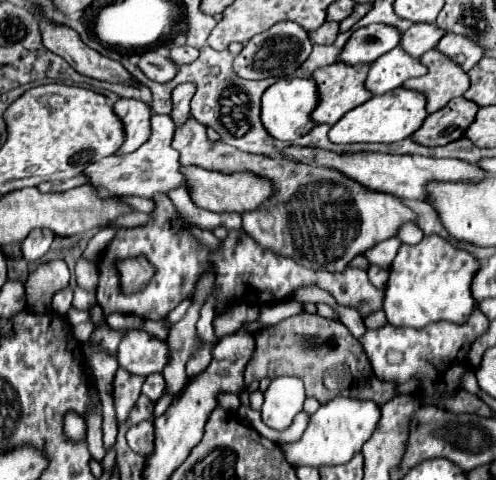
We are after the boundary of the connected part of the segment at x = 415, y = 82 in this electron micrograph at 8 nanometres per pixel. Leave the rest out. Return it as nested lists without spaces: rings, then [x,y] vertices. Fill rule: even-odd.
[[[429,50],[421,56],[421,62],[429,68],[427,74],[411,78],[403,86],[425,92],[429,114],[447,106],[451,98],[463,96],[467,92],[469,76],[449,56],[441,54],[439,50]]]

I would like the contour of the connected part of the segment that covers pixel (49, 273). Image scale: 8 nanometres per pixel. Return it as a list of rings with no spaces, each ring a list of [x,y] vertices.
[[[51,260],[39,264],[25,282],[27,286],[27,310],[45,312],[51,306],[51,298],[59,288],[69,284],[69,270],[63,260]]]

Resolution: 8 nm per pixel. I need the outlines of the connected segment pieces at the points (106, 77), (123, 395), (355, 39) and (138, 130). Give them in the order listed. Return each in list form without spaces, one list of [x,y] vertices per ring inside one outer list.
[[[39,20],[41,24],[41,34],[43,34],[43,44],[47,50],[55,52],[63,60],[69,60],[73,68],[81,76],[111,82],[111,84],[129,84],[135,86],[135,78],[115,60],[101,56],[93,48],[81,42],[79,34],[67,26],[57,26],[45,24],[45,20]]]
[[[123,368],[117,370],[115,382],[113,382],[113,400],[115,400],[115,412],[117,420],[125,420],[125,416],[131,412],[133,404],[137,402],[143,386],[143,376],[135,376],[125,372]]]
[[[371,24],[353,32],[339,60],[345,64],[371,64],[401,40],[401,30],[387,24]]]
[[[121,98],[115,102],[113,112],[117,112],[117,116],[121,118],[123,130],[125,130],[125,142],[121,144],[117,154],[129,154],[129,152],[137,150],[137,146],[149,138],[151,110],[139,100]]]

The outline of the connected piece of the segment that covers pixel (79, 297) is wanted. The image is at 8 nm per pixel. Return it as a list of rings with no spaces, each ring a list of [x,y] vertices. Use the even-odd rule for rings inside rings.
[[[75,288],[75,298],[73,298],[73,308],[93,308],[97,302],[95,302],[95,294],[93,292],[87,292],[83,288]]]

